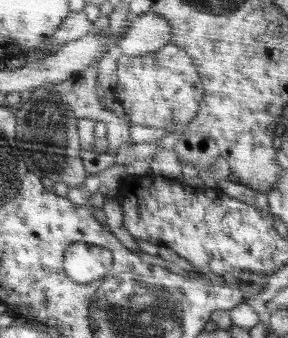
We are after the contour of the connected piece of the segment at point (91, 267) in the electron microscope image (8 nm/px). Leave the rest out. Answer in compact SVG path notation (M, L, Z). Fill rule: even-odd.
M76 242L66 251L65 267L75 282L88 284L108 276L114 261L115 254L110 247Z

